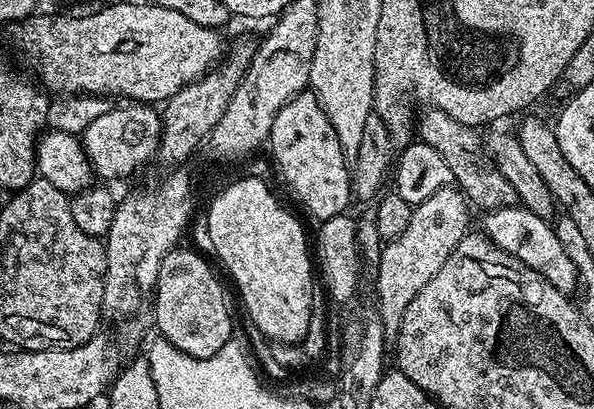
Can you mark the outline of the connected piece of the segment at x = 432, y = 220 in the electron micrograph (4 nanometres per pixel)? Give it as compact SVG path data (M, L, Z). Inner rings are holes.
M446 187L435 191L431 199L413 206L413 214L407 227L397 237L386 240L381 249L381 262L377 265L377 313L382 330L396 331L403 323L403 311L407 311L411 299L431 283L431 279L447 263L447 255L470 232L470 206L460 189Z

